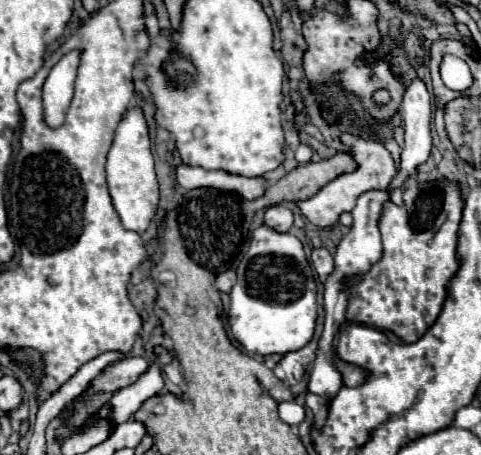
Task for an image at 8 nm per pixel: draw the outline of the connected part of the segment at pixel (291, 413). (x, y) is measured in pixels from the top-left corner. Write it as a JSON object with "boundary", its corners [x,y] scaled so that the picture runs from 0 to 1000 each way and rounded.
{"boundary":[[[582,884],[578,905],[582,905],[582,919],[603,936],[620,936],[632,923],[632,892],[615,884]]]}

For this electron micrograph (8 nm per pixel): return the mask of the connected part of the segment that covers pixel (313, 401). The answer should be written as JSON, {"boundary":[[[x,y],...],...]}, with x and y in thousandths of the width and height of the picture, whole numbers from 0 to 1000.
{"boundary":[[[638,859],[634,868],[636,890],[649,899],[653,938],[665,947],[682,914],[682,888],[661,868]]]}

